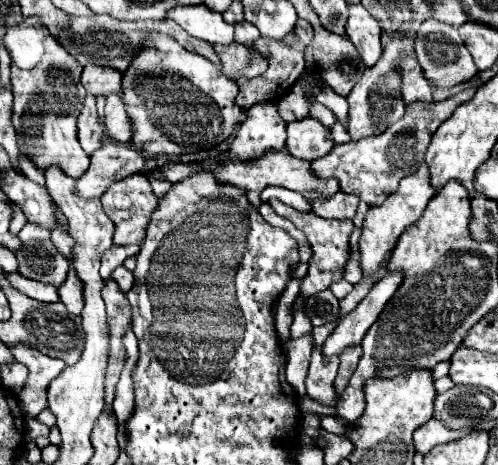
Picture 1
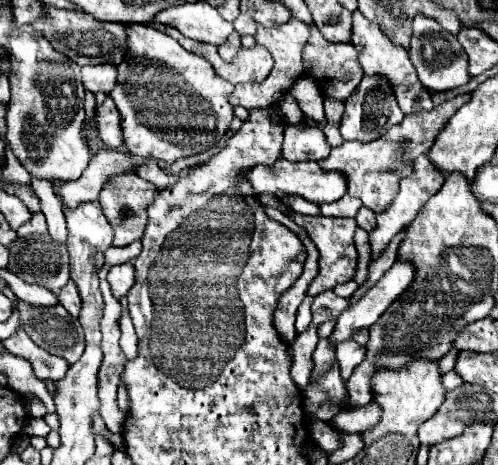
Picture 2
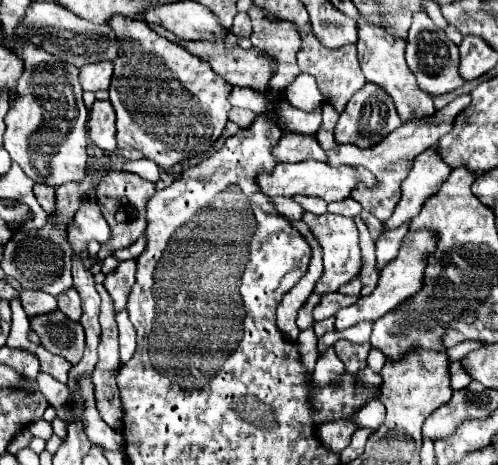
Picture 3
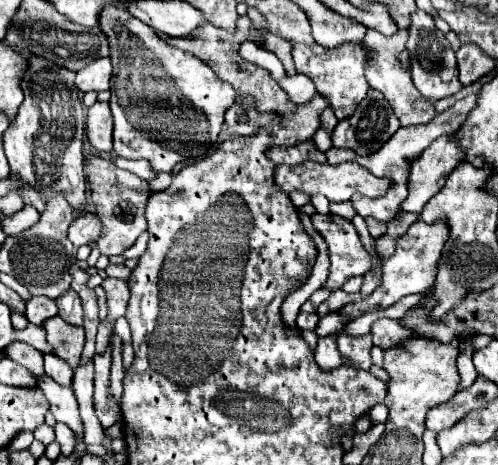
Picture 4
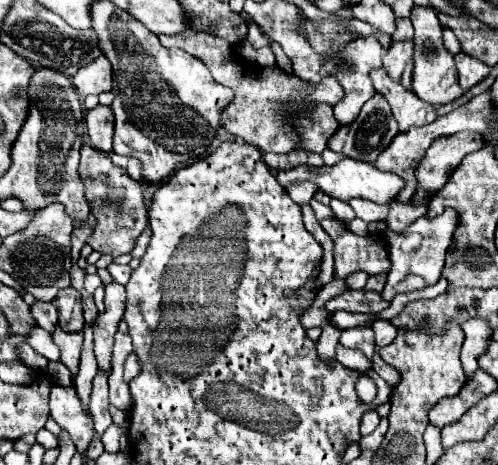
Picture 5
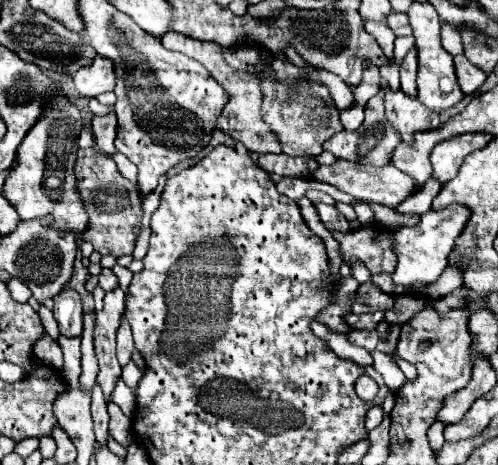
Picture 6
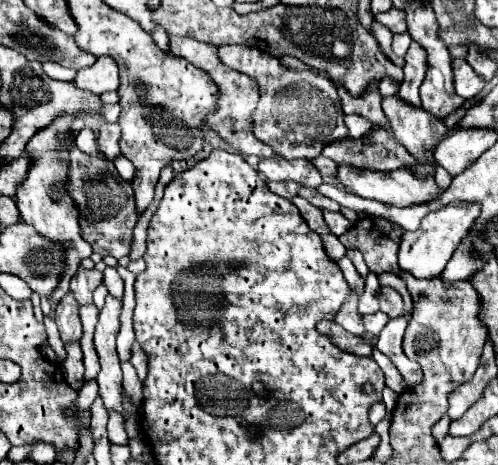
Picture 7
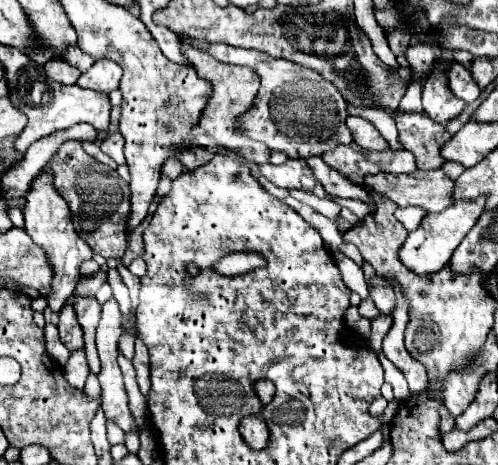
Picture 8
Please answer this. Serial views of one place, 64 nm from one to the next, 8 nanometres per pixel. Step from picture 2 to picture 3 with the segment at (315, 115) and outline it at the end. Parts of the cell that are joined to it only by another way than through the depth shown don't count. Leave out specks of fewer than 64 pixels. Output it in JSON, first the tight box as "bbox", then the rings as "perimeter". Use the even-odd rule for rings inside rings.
{"bbox":[286,74,322,112],"perimeter":[[[300,74],[290,86],[288,86],[288,92],[286,92],[286,100],[298,108],[298,110],[304,110],[304,112],[320,112],[322,110],[322,94],[318,90],[316,84],[308,82],[308,74]]]}

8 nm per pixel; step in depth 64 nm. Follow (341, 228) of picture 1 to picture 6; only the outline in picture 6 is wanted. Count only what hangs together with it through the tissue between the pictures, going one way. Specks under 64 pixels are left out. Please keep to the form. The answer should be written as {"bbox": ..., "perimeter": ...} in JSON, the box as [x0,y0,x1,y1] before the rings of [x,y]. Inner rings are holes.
{"bbox":[332,222,396,274],"perimeter":[[[372,222],[356,232],[342,234],[338,230],[332,230],[332,236],[338,240],[342,260],[348,266],[362,262],[374,274],[374,268],[392,272],[392,268],[396,266],[396,256],[392,256],[392,236],[388,236],[388,232],[390,230],[380,222]]]}

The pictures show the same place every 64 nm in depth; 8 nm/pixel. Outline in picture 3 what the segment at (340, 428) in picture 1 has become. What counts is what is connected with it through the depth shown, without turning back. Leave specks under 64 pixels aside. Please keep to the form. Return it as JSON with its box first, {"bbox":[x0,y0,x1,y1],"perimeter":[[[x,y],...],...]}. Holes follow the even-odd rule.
{"bbox":[350,400,384,430],"perimeter":[[[370,400],[350,416],[358,428],[368,428],[376,430],[384,422],[384,404],[380,400]]]}

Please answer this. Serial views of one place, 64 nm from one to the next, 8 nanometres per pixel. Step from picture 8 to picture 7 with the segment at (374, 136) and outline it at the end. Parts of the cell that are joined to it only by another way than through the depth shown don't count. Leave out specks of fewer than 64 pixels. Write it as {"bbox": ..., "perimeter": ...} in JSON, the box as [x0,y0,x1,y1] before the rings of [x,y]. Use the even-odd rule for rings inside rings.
{"bbox":[344,114,372,140],"perimeter":[[[348,114],[348,116],[344,116],[344,124],[346,124],[350,136],[356,138],[356,140],[358,138],[366,138],[368,132],[370,132],[370,128],[372,128],[372,122],[368,118],[360,116],[360,114]]]}

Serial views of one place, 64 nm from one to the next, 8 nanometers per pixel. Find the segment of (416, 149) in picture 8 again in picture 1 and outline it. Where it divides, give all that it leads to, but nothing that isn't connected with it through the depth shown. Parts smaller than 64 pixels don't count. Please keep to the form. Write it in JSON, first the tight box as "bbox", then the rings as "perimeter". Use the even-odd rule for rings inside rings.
{"bbox":[346,4,432,102],"perimeter":[[[350,4],[350,18],[346,22],[346,34],[354,42],[362,62],[366,66],[376,64],[376,60],[382,54],[382,46],[380,46],[382,28],[362,4]],[[406,60],[402,66],[402,96],[404,102],[416,102],[416,100],[426,100],[432,102],[432,82],[424,76],[424,70],[416,60]]]}

